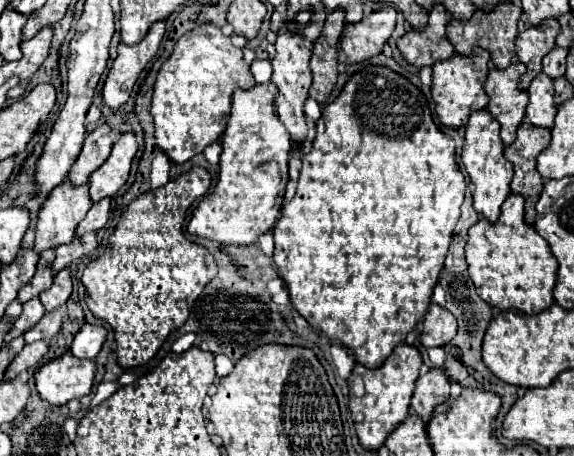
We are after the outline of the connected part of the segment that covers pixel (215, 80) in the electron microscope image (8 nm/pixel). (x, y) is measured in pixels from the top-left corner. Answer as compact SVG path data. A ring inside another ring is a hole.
M210 23L194 27L190 33L186 33L184 37L180 37L176 41L172 55L160 67L156 83L154 83L150 113L154 117L158 147L174 163L184 163L190 157L202 153L206 145L210 145L212 141L218 141L222 137L222 131L226 127L226 119L230 117L234 89L250 89L250 87L254 87L254 83L256 81L250 73L250 65L244 61L242 49L232 45L232 37L224 35L220 27L210 25Z

